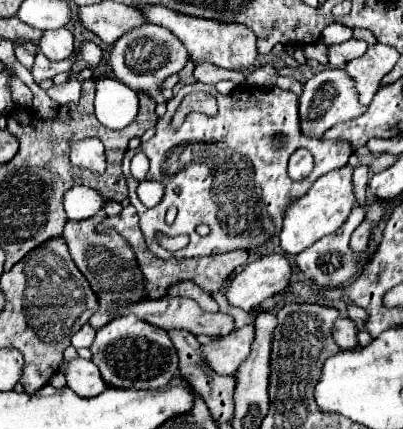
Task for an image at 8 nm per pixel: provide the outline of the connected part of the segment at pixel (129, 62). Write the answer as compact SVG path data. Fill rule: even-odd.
M152 23L130 29L114 43L114 47L110 51L110 65L112 65L116 79L122 81L124 85L128 85L136 93L138 91L152 93L152 98L157 104L166 102L160 83L166 77L180 73L188 61L190 61L190 53L184 47L184 43L176 35L172 35L168 29L164 29L160 25L152 25Z

